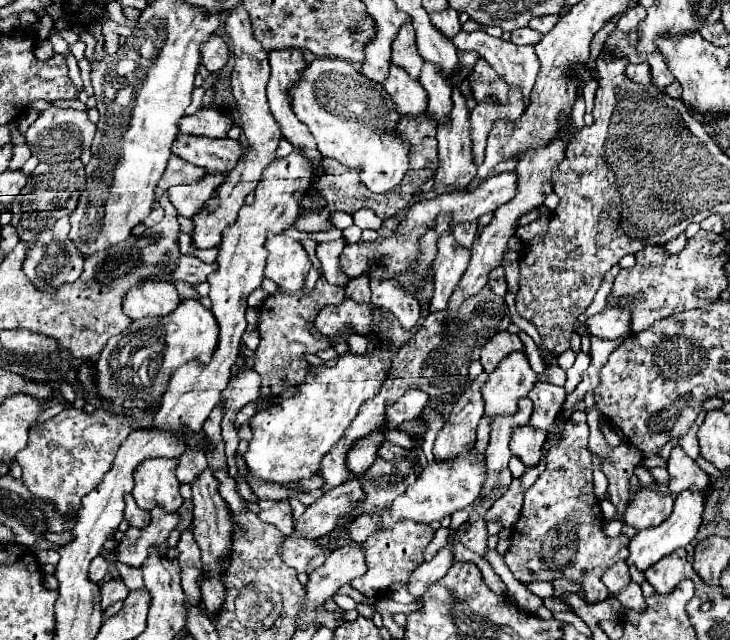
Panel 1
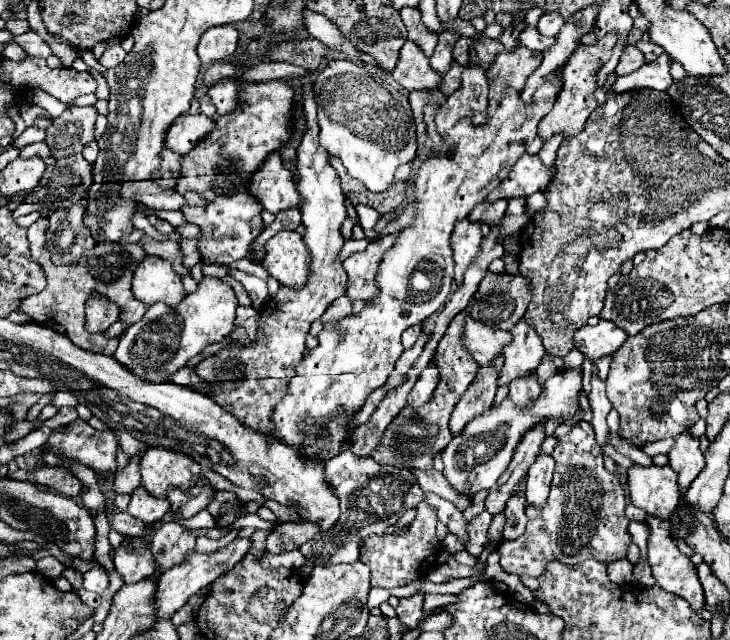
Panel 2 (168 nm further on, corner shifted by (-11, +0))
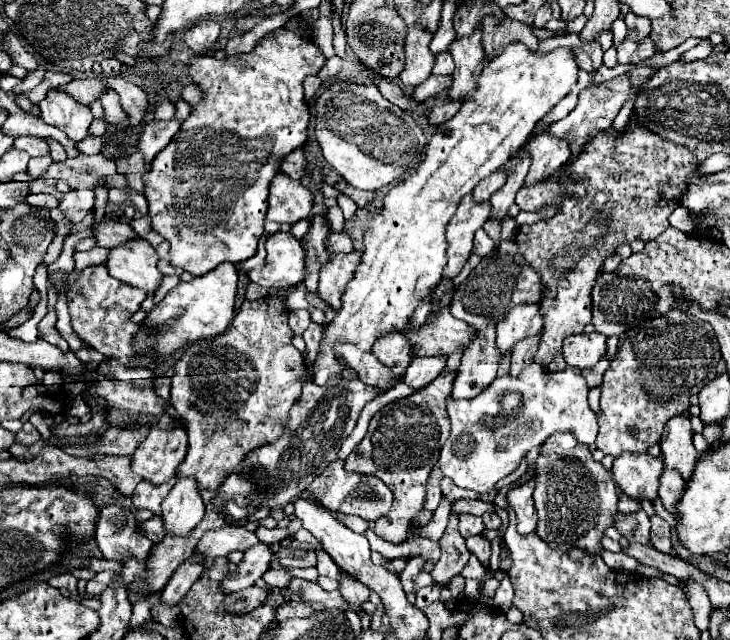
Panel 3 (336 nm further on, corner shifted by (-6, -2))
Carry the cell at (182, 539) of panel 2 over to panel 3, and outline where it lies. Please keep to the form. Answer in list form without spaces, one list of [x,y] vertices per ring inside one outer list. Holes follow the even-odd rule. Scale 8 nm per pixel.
[[[191,478],[179,480],[167,494],[167,500],[161,504],[163,528],[167,534],[185,536],[199,524],[199,520],[203,520],[203,512],[205,504],[195,482]]]

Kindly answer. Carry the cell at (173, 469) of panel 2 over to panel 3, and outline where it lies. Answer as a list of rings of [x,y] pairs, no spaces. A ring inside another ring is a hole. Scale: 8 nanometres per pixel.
[[[163,416],[131,458],[133,472],[155,486],[171,480],[187,454],[185,426],[173,426],[171,420]]]

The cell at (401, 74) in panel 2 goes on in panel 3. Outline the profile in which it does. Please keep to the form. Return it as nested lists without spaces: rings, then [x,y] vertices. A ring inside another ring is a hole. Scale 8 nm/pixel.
[[[409,28],[409,34],[405,38],[405,68],[399,74],[399,80],[405,86],[419,86],[431,76],[435,56],[431,56],[429,42],[431,34],[423,28]]]

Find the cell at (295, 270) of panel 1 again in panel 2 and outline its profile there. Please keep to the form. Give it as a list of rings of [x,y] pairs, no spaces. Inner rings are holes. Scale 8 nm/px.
[[[282,230],[280,234],[272,236],[266,242],[266,256],[262,260],[262,266],[282,286],[288,286],[288,288],[304,286],[304,282],[308,280],[308,252],[306,252],[306,246],[302,242],[302,236],[298,232],[292,232],[292,230]]]

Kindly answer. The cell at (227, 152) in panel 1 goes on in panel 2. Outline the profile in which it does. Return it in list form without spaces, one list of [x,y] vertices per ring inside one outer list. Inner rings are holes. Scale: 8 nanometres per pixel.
[[[278,152],[270,154],[264,166],[253,174],[248,190],[270,214],[300,208],[302,204],[294,174],[286,168]]]

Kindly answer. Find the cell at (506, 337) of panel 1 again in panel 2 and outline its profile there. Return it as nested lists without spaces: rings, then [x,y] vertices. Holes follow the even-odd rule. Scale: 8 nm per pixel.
[[[470,316],[466,318],[464,324],[464,348],[470,352],[470,356],[480,364],[488,366],[492,358],[502,352],[502,348],[508,344],[510,334],[498,328],[484,326],[478,320],[472,320]]]

